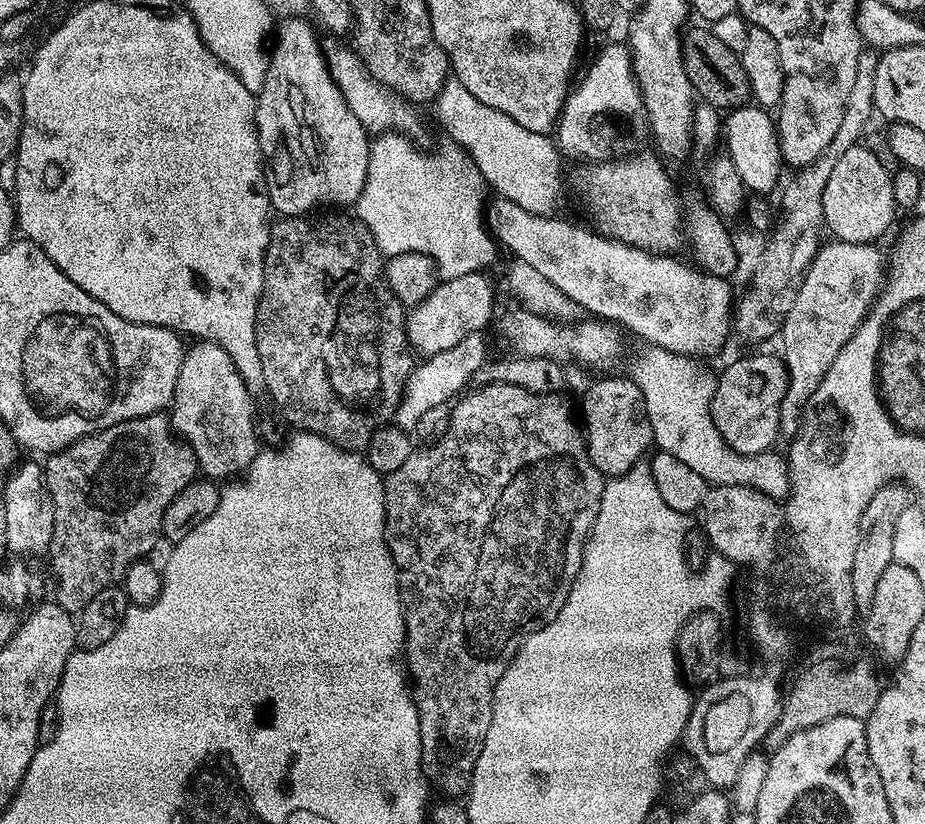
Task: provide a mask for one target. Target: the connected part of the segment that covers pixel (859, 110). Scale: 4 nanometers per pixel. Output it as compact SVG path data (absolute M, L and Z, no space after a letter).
M866 48L860 52L854 87L850 89L846 114L842 114L842 122L838 126L838 134L834 134L834 142L830 142L828 151L822 153L813 164L799 169L793 175L796 177L788 185L783 185L784 197L780 200L780 208L784 211L784 217L780 220L780 229L761 250L756 273L752 276L752 285L741 300L739 297L734 308L735 335L740 335L748 344L760 344L771 336L772 339L779 337L780 329L784 327L784 316L790 314L790 306L794 306L794 298L798 298L802 278L822 243L820 231L823 233L826 228L822 193L826 191L830 170L834 170L834 162L843 152L861 143L865 135L864 127L867 126L868 119L874 116L874 75L879 57L875 49Z

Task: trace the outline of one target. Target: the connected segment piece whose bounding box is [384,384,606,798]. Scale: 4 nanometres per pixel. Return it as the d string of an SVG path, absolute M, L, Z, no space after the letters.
M486 385L461 395L455 401L456 409L447 417L446 427L440 440L429 448L414 450L406 462L386 476L384 480L384 535L388 538L388 549L396 567L400 587L400 605L404 608L404 659L406 676L410 681L412 701L420 723L420 766L427 783L441 792L444 798L460 798L472 785L474 766L484 745L486 730L490 730L492 699L494 690L508 669L509 662L518 650L544 624L550 623L562 610L566 598L582 566L584 545L592 535L592 527L598 518L598 506L602 502L602 490L606 477L594 466L588 456L585 433L572 417L563 395L544 395L528 392L518 385Z

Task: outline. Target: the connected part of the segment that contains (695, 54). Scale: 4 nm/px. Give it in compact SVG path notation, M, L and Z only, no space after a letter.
M689 27L683 33L680 45L686 78L690 78L690 86L697 97L700 96L705 105L717 110L743 108L752 100L750 78L746 78L746 70L742 70L740 53L729 48L718 38L714 38L711 27Z

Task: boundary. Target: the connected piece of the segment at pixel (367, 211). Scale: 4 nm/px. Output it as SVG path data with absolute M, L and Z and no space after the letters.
M389 130L377 135L368 150L368 173L364 189L354 205L355 215L370 230L374 242L385 257L402 253L422 253L437 264L443 279L488 269L496 260L497 241L486 223L485 180L471 157L455 143L441 150L437 156L419 152L407 135Z

